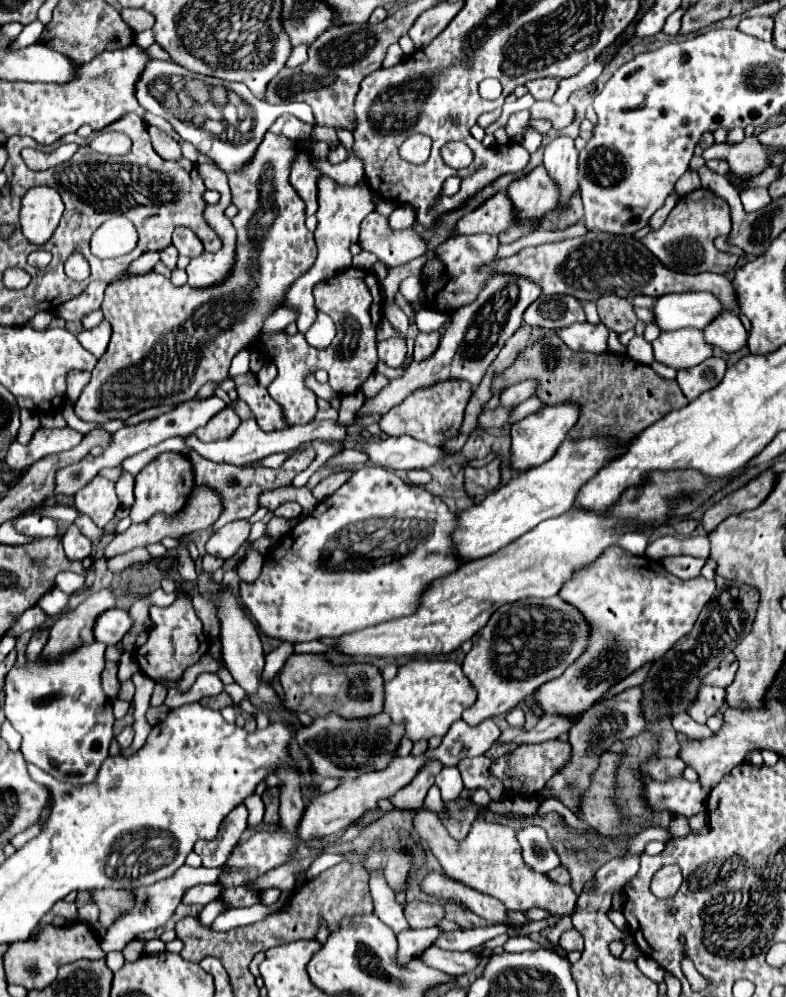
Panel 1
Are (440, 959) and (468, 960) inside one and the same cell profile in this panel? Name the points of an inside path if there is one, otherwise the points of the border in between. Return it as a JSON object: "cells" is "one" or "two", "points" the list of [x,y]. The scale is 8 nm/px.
{"cells":"one","points":[[466,959]]}

